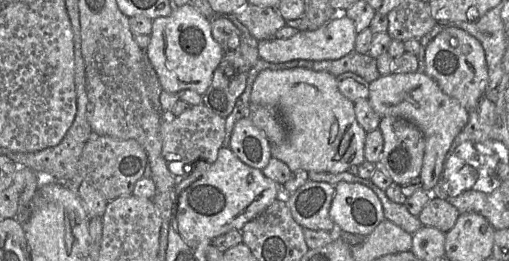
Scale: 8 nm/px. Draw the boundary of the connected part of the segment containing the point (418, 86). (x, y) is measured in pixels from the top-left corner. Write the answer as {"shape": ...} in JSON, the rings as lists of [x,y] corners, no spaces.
{"shape":[[[391,73],[380,76],[369,85],[368,100],[382,118],[387,115],[403,118],[416,125],[425,137],[422,188],[432,191],[438,183],[448,152],[457,135],[469,121],[469,111],[456,99],[445,94],[426,73]]]}

